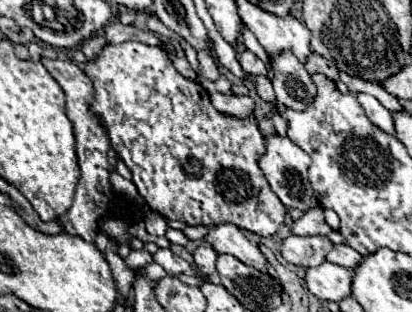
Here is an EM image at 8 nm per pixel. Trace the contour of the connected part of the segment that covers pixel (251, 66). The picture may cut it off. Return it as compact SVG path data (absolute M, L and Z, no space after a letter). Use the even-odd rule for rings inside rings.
M248 49L242 51L240 57L238 57L238 61L240 61L240 65L242 65L244 71L248 71L248 73L252 73L252 75L266 75L266 65L264 65L264 61L258 59L252 51L248 51Z

